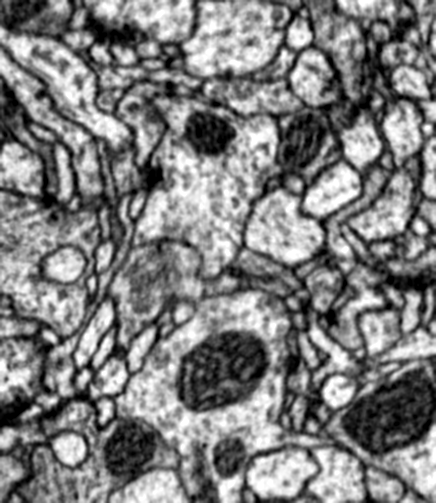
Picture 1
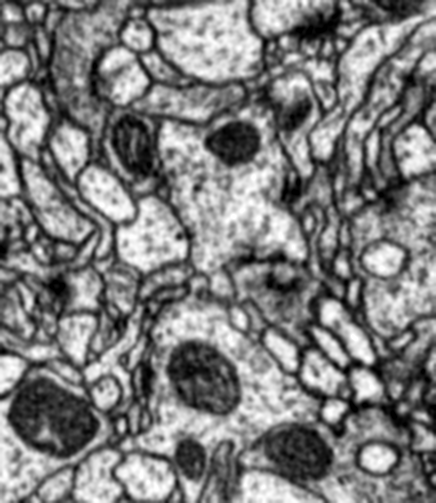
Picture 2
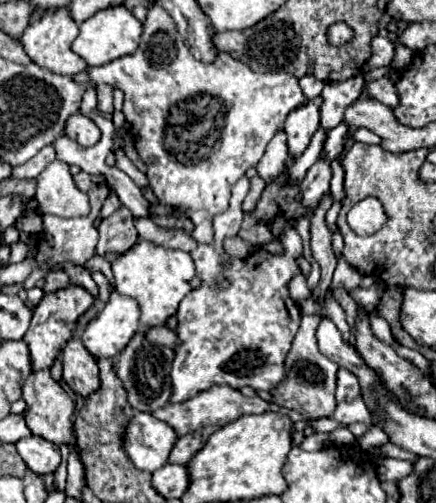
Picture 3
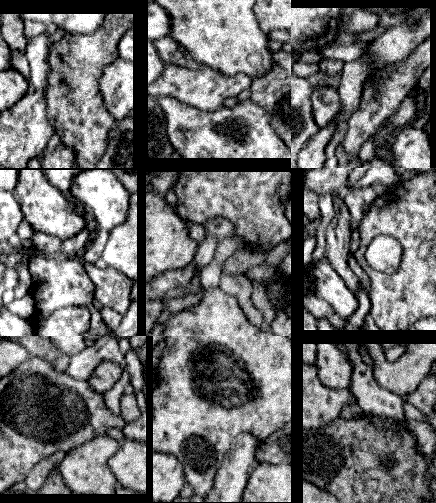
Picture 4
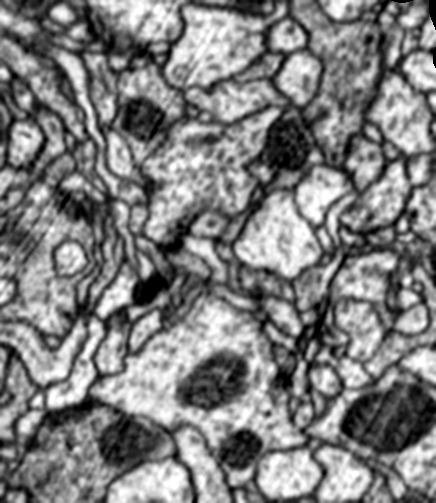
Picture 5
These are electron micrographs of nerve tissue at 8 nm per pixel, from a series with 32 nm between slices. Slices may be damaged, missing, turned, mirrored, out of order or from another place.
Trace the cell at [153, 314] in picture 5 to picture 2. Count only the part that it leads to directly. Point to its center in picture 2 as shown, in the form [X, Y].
[281, 345]

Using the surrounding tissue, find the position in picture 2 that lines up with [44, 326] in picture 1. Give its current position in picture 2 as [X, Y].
[415, 325]

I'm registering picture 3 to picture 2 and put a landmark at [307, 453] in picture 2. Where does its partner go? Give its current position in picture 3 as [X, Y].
[282, 42]

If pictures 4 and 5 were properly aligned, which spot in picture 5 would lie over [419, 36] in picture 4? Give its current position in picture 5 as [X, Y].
[10, 31]

